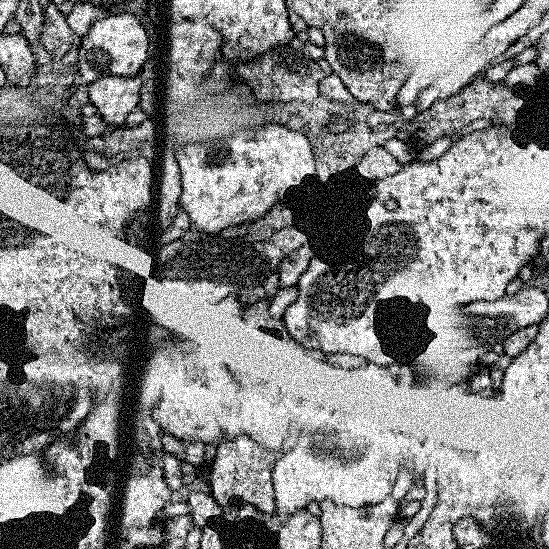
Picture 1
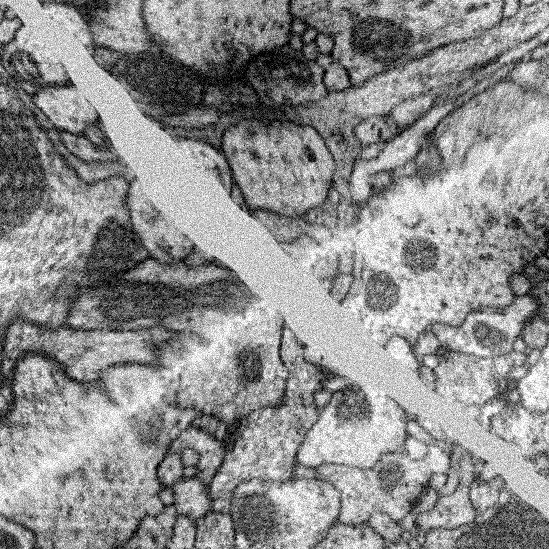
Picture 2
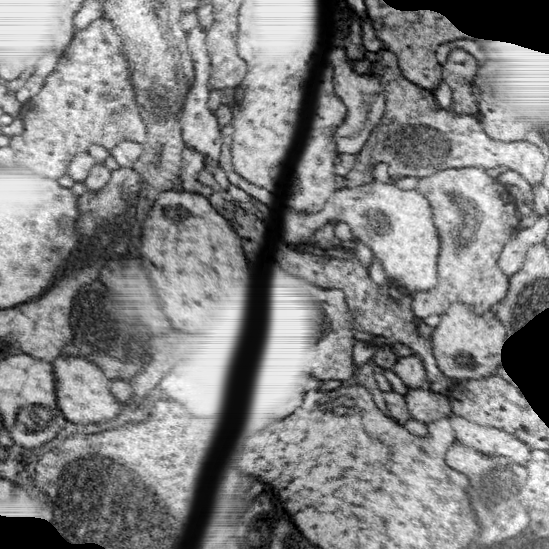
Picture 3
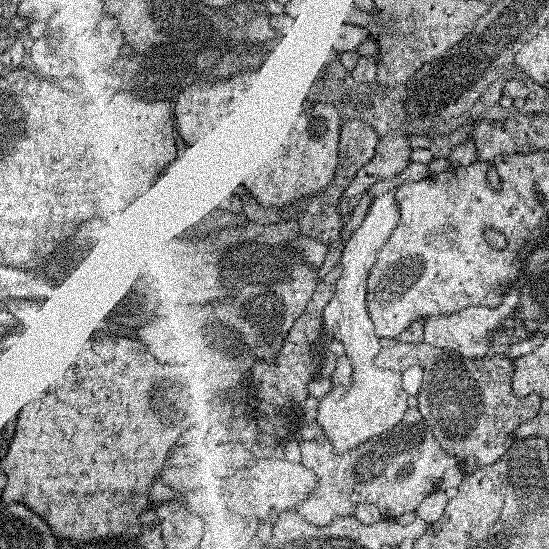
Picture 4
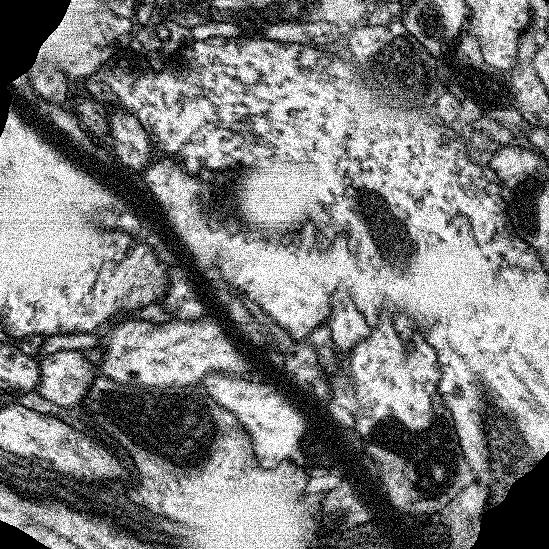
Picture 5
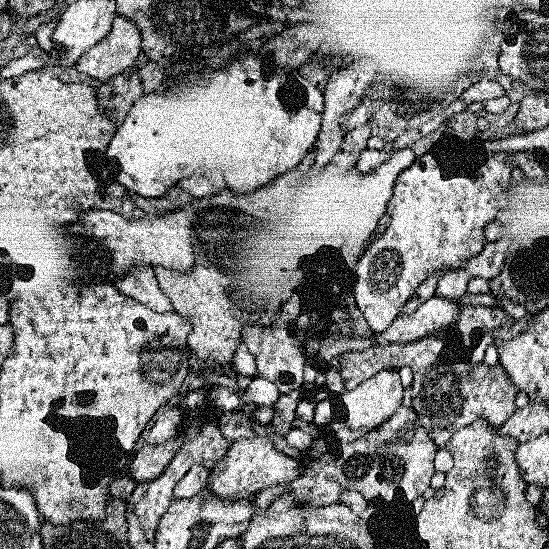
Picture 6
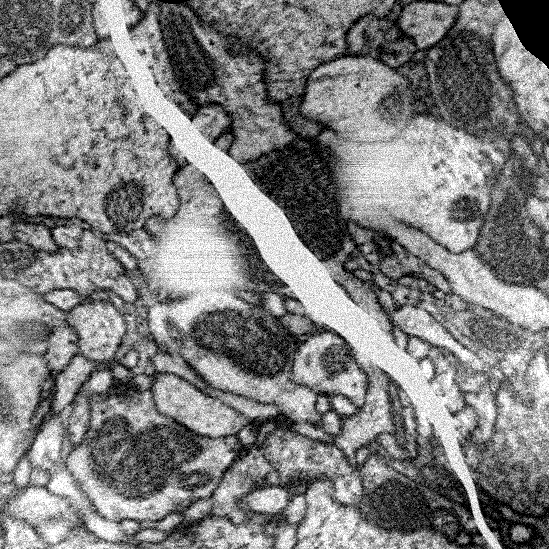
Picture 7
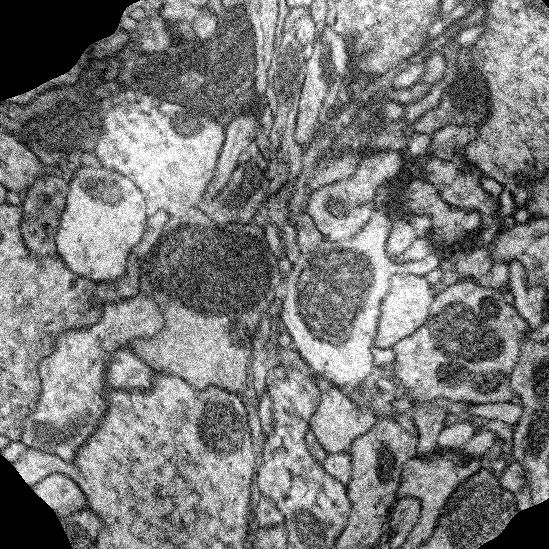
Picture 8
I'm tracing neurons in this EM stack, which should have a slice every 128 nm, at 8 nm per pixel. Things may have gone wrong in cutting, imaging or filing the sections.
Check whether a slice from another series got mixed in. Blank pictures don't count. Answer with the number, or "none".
5

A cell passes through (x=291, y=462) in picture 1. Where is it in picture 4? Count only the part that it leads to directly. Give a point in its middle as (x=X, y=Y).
(x=375, y=401)

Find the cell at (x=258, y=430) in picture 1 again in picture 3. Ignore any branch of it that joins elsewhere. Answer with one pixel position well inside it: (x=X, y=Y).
(x=318, y=329)

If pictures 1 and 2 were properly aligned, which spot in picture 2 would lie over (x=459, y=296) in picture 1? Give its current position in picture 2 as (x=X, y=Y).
(x=477, y=304)

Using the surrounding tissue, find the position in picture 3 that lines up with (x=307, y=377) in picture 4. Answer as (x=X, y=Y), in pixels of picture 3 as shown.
(x=349, y=273)

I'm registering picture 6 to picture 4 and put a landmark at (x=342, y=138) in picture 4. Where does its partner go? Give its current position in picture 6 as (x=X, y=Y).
(x=320, y=127)

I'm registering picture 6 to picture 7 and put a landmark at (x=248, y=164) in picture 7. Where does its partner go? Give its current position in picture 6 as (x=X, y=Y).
(x=179, y=249)

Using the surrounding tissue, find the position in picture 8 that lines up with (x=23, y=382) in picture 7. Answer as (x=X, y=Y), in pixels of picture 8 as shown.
(x=431, y=473)

